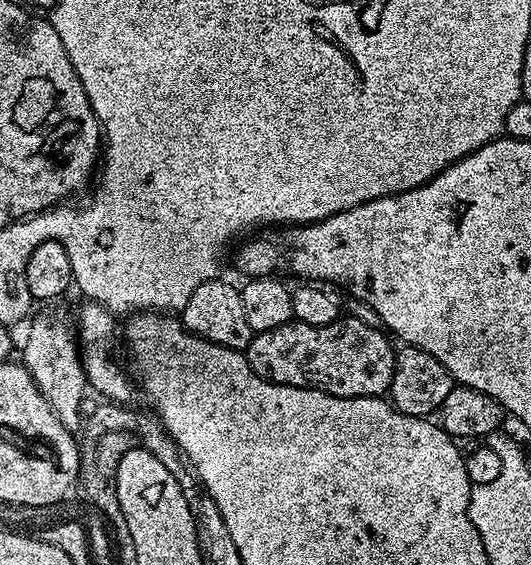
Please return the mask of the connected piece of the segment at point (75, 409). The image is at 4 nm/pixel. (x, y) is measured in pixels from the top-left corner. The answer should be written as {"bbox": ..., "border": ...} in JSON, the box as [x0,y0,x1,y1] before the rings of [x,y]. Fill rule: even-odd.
{"bbox":[21,312,87,432],"border":[[[55,312],[39,313],[29,326],[21,363],[31,374],[32,380],[39,386],[40,392],[47,398],[65,428],[72,432],[78,431],[83,424],[83,410],[81,412],[80,408],[83,396],[87,393],[87,381],[74,327],[67,326]]]}

